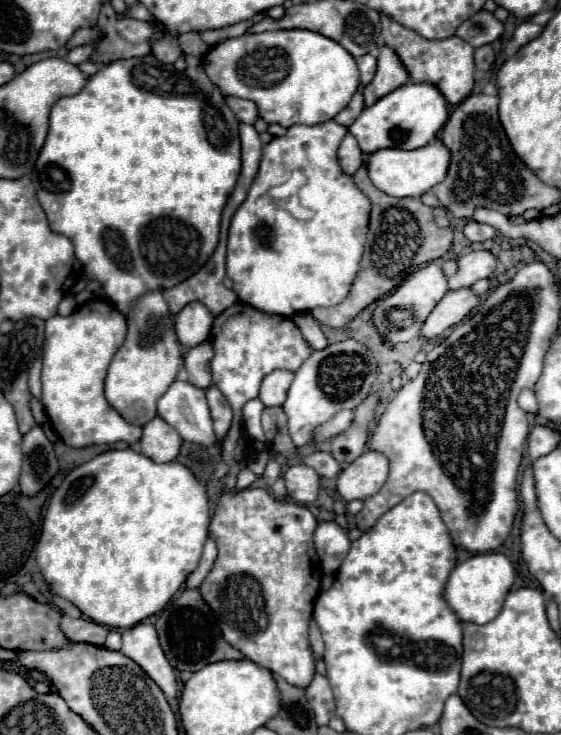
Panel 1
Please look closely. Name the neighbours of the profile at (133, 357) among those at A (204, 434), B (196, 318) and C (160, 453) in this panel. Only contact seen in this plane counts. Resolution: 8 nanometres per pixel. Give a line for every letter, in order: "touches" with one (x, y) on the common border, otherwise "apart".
A: touches (163, 394)
B: touches (176, 335)
C: touches (149, 420)

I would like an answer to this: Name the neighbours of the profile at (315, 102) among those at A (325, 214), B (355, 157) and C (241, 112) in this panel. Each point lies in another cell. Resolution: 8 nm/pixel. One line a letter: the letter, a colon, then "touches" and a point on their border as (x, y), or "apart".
A: touches (310, 125)
B: apart
C: touches (245, 99)

